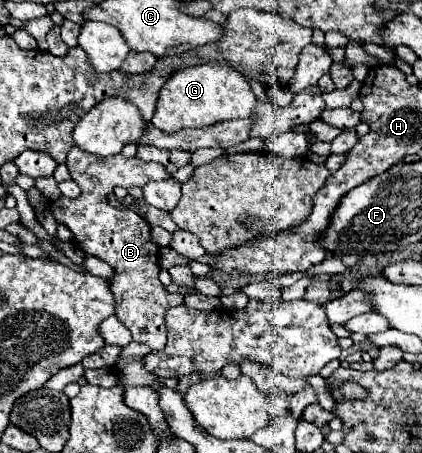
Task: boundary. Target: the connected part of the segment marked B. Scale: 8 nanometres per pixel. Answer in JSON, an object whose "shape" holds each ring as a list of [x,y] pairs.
{"shape":[[[77,147],[69,151],[65,165],[71,171],[71,179],[81,187],[81,195],[77,199],[61,197],[51,201],[49,207],[55,219],[71,229],[73,241],[81,251],[95,255],[113,267],[115,275],[111,279],[111,291],[115,293],[117,301],[117,319],[131,331],[133,341],[149,345],[151,351],[165,349],[167,331],[163,317],[169,307],[183,305],[183,295],[169,293],[159,281],[159,247],[151,241],[149,223],[131,209],[111,207],[107,203],[107,195],[113,192],[113,187],[143,188],[147,181],[165,179],[171,175],[159,163],[145,163],[137,157],[125,159],[121,153],[99,159],[89,157],[89,153],[81,153]]]}

